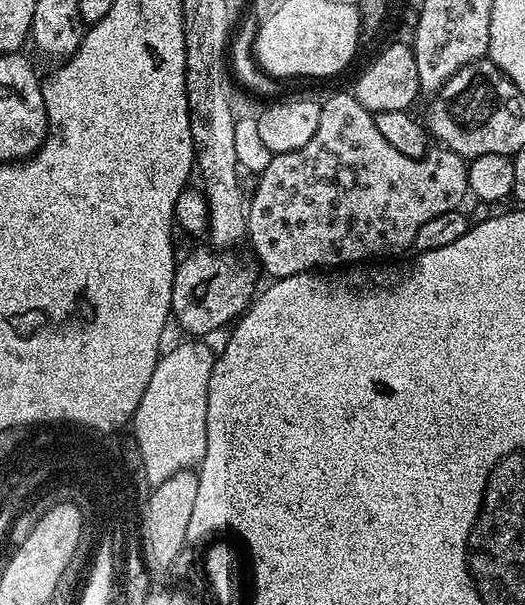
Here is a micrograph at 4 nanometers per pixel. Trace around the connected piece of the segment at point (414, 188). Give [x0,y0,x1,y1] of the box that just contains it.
[246,93,468,280]

